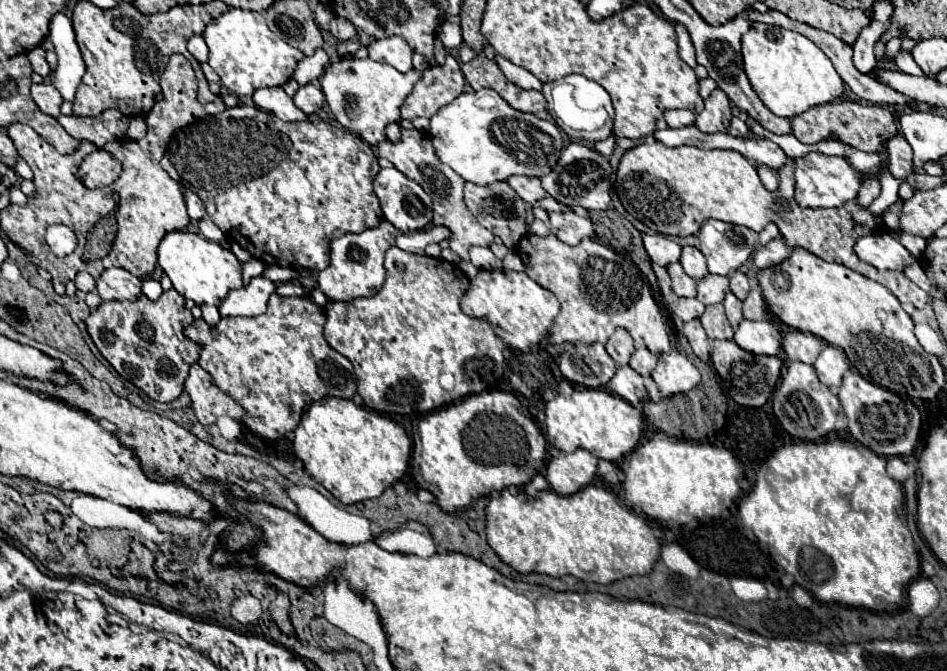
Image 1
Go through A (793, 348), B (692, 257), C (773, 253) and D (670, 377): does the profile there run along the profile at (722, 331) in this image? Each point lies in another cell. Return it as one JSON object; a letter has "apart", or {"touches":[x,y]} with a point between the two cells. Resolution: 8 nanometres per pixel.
{"A":"apart","B":"apart","C":"apart","D":"apart"}

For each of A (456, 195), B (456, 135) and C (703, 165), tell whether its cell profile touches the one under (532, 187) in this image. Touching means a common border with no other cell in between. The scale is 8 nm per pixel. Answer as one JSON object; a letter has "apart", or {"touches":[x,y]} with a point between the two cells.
{"A":"apart","B":{"touches":[523,174]},"C":"apart"}

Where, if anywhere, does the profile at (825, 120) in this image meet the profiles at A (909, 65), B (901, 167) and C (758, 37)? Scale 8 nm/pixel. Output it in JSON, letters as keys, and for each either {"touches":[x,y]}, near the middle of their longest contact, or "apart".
{"A":"apart","B":{"touches":[889,140]},"C":{"touches":[815,106]}}

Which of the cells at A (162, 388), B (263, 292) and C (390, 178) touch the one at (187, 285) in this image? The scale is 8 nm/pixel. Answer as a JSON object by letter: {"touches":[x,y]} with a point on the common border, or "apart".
{"A":{"touches":[179,293]},"B":{"touches":[229,294]},"C":"apart"}

